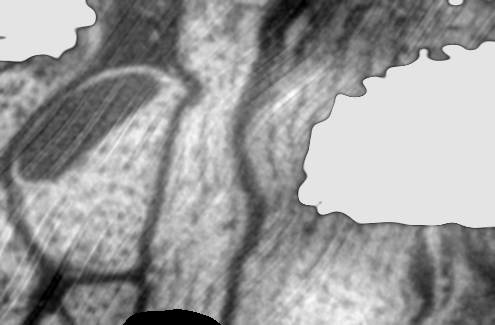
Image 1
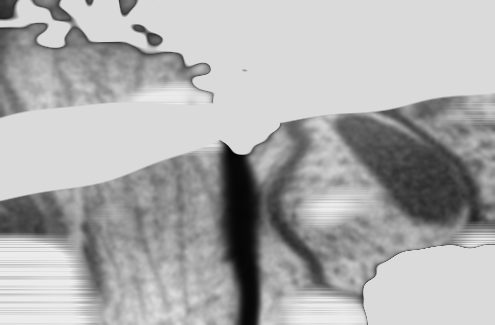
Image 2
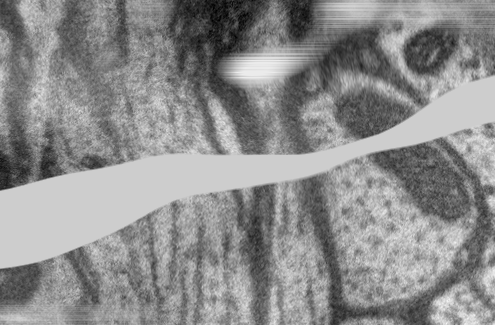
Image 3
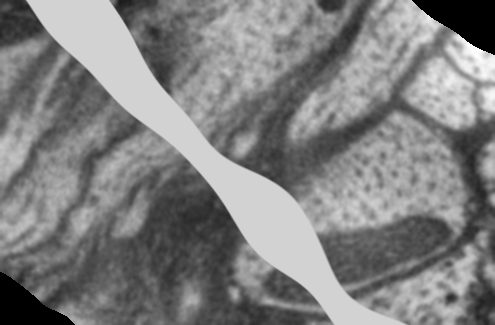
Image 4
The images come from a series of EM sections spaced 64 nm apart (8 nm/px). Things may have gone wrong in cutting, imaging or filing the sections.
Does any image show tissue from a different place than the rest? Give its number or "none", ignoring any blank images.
none

